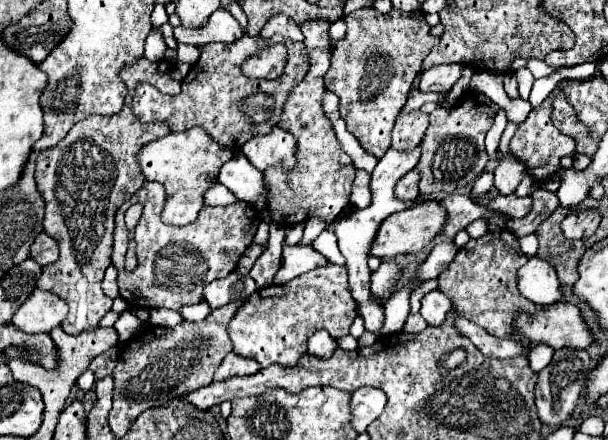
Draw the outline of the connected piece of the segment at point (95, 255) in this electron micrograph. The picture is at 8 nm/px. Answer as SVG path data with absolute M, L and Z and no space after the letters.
M125 101L125 107L119 115L113 115L113 117L91 115L91 117L79 121L61 143L37 153L35 181L37 181L37 189L41 191L41 195L45 199L43 229L47 235L51 235L59 243L59 251L61 251L61 255L55 263L43 267L37 287L59 295L69 305L69 313L63 323L63 329L71 335L79 335L87 329L95 329L113 305L113 299L105 297L103 289L101 289L103 273L111 265L113 229L115 229L113 219L115 219L117 209L133 193L137 193L137 189L141 189L145 183L145 175L141 175L141 167L137 167L137 153L141 151L141 147L145 147L147 143L151 143L155 139L165 137L167 133L171 133L171 131L165 122L141 123L133 115L133 109L127 107L127 101Z

